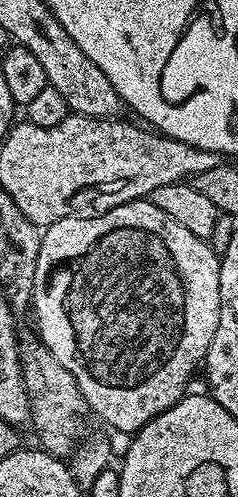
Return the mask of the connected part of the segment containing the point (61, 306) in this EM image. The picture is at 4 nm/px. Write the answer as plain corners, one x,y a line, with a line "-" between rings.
150,200
126,202
115,206
112,210
104,210
94,216
72,216
58,218
51,226
42,231
41,252
37,256
37,272
33,280
33,296
31,305
35,322
39,325
37,336
61,360
61,365
73,372
73,380
77,380
77,388
87,401
87,409
92,415
96,414
107,426
112,426
115,432
123,436
134,435
149,420
161,416
173,404
177,404
188,393
187,385
195,374
195,369
200,369
201,363
207,357
209,344
213,344
213,332
217,332
219,319
219,260
217,250
211,247
210,241
193,236
189,228
177,224
173,216
161,212
157,204

